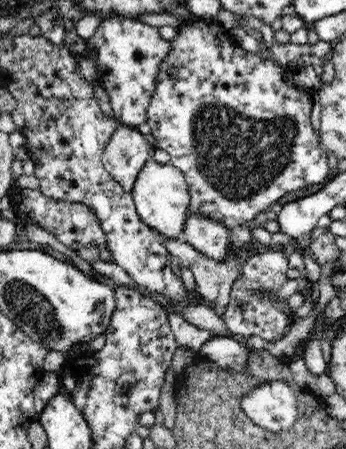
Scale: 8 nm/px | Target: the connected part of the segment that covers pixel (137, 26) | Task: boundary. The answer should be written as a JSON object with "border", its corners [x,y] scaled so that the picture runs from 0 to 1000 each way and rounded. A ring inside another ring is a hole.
{"border":[[[321,36],[295,45],[269,80],[243,89],[223,78],[214,47],[176,51],[188,62],[185,98],[220,134],[240,134],[246,116],[269,111],[275,149],[292,167],[283,180],[298,187],[315,212],[329,263],[350,278],[396,285],[422,272],[425,241],[436,232],[436,214],[454,196],[460,147],[494,116],[494,91],[465,82],[460,60],[436,58],[402,45]]]}

